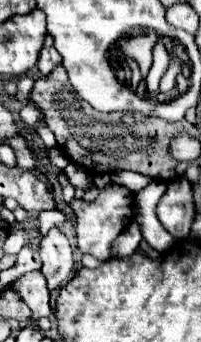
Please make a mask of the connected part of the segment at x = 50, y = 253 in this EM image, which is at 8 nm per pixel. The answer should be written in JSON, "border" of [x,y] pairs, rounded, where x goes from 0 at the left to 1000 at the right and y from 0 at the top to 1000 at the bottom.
{"border":[[[254,667],[234,690],[214,690],[204,702],[204,766],[214,766],[204,795],[234,819],[244,848],[274,848],[353,807],[363,737],[343,702],[284,667]]]}

